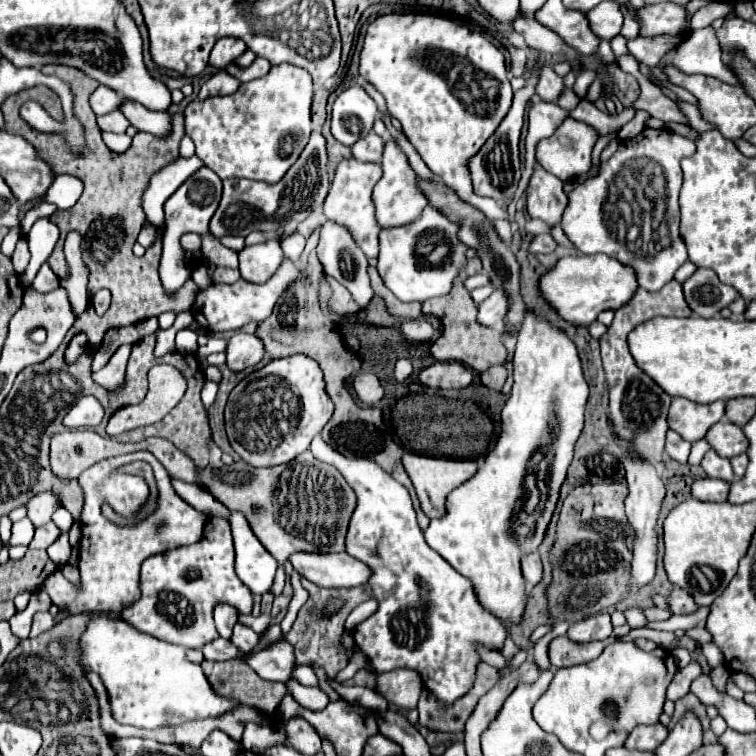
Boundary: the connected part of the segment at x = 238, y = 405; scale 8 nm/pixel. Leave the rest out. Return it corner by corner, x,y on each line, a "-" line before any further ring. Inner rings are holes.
305,356
277,358
243,378
225,408
225,430
235,452
251,466
279,466
305,452
315,434
333,416
333,402
325,392
323,370

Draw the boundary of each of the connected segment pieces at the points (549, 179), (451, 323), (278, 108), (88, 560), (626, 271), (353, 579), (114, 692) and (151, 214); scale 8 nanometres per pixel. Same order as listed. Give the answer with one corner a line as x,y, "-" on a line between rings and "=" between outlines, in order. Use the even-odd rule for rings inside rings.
537,168
527,186
527,214
543,220
547,228
553,228
561,222
567,202
563,182
543,168
=
471,258
467,262
467,268
457,276
453,294
425,300
423,302
423,314
430,314
437,317
441,320
441,324
443,324
441,338
435,342
435,346
431,346
431,356
435,360
441,360
441,362
445,362
445,360
463,362
463,364
471,366
473,370
481,372
481,382
487,388
501,390
503,384
505,384
505,380
507,380
507,372
501,366
501,362
507,358
507,348
501,348
503,346
501,344
501,334
497,330
493,330
493,328
483,326
483,324
477,322
477,304
473,302
469,290
463,284
471,274
479,274
481,268
483,266
481,266
479,258
-
493,364
497,364
497,366
493,366
=
293,64
271,66
269,74
247,84
231,96
215,96
205,102
193,100
185,108
185,132
197,146
197,156
209,166
221,180
227,178
249,178
259,182
275,184
295,164
303,152
311,134
311,102
313,102
313,80
311,74
=
135,452
127,454
127,458
135,460
145,460
153,466
157,486
159,486
159,510
155,518
147,518
145,522
137,522
133,526
119,526
109,522
99,508
99,502
95,502
93,486
88,483
92,478
92,468
85,470
78,481
84,493
84,506
81,513
82,543
79,544
78,569
81,572
81,588
75,588
64,578
61,571
56,570
47,578
43,584
43,590
49,594
51,600
57,606
65,606
71,610
71,614
81,614
81,612
121,612
129,604
139,600
139,566
145,558
165,552
169,548
177,546
187,546
197,542
203,536
205,528
205,516
197,512
193,506
189,506
181,496
175,492
171,484
171,476
167,476
167,470
155,456
149,452
=
607,254
561,258
555,268
541,278
541,292
551,306
555,306
567,322
581,326
595,322
597,314
603,310
617,310
619,306
625,306
633,298
635,290
639,290
637,274
=
305,554
291,556
293,568
321,588
363,586
371,578
371,568
349,554
=
91,620
81,638
81,648
81,664
103,678
111,696
113,716
121,724
159,728
167,724
181,724
185,720
219,716
237,704
213,692
201,666
185,658
183,646
143,634
125,620
=
189,156
189,158
175,158
175,162
169,162
167,166
163,166
163,170
155,172
149,180
149,186
143,194
143,212
147,216
147,220
157,226
157,228
165,228
165,220
163,220
163,204
167,202
167,198
195,172
203,166
203,162
197,156

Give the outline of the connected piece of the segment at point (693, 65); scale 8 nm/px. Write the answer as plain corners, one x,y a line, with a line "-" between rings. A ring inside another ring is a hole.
713,26
693,30
685,42
681,42
659,60
659,66
663,68
665,62
673,64
685,74
707,74
729,82
730,85
741,86
735,74
721,62
721,46

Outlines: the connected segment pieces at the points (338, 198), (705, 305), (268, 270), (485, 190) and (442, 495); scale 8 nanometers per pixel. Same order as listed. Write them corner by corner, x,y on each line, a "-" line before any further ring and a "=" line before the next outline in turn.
355,158
343,160
337,166
331,190
329,190
327,200
325,200
325,216
329,220
335,220
335,222
347,226
351,230
351,234
355,236
357,244
367,254
367,258
375,258
379,254
379,232
381,232
381,226
377,224
377,218
375,218
375,206
373,206
371,190
375,186
375,182
379,182
381,176
383,176
381,164
359,162
=
699,268
687,282
683,282
683,292
689,308
703,318
717,316
739,296
733,286
719,282
717,274
707,268
=
278,228
267,242
243,248
239,252
239,270
243,280
265,284
277,272
277,268
283,262
283,250
278,239
284,232
285,228
=
530,83
515,92
513,106
511,106
507,118
503,118
503,122
499,124
499,130
495,130
495,134
483,144
483,150
479,150
479,154
475,154
475,158
471,158
471,162
467,162
471,166
471,180
473,180
475,194
487,196
487,198
493,198
493,200
513,198
513,194
519,186
519,180
521,180
519,134
521,134
521,126
524,122
525,107
534,94
535,86
=
405,452
403,456
403,466
407,474
413,480
415,492
421,500
421,508
429,518
441,518
445,514
445,500
451,490
467,482
469,478
475,476
475,470
479,468
477,460
453,460
453,458
435,458
435,456
421,456
413,452

